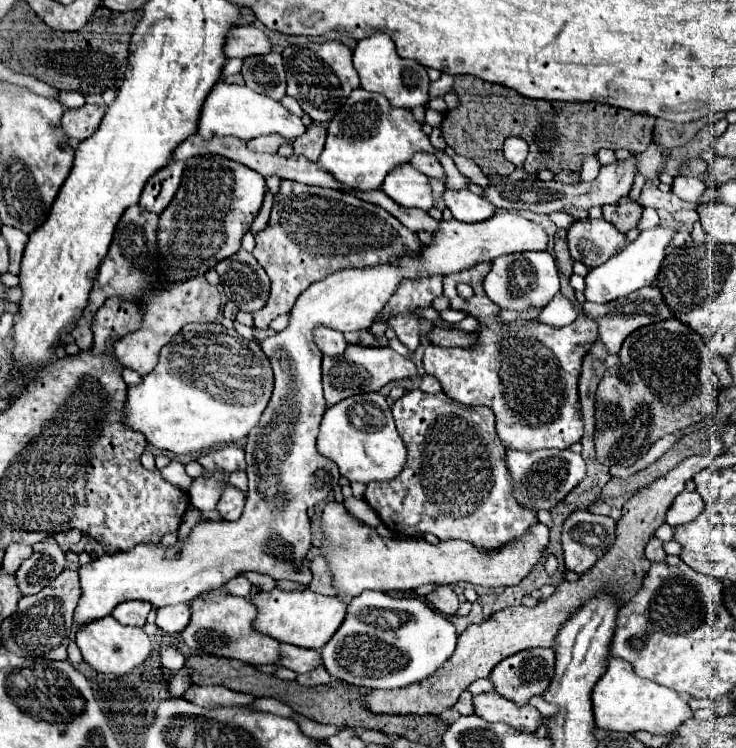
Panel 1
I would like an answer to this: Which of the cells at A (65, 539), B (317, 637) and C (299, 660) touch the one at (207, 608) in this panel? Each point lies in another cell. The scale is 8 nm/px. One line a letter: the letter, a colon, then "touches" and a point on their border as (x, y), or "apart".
A: apart
B: touches (258, 630)
C: touches (280, 654)

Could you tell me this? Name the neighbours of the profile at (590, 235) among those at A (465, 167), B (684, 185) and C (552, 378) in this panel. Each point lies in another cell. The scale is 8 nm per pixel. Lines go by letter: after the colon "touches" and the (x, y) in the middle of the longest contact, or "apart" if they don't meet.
A: apart
B: apart
C: apart

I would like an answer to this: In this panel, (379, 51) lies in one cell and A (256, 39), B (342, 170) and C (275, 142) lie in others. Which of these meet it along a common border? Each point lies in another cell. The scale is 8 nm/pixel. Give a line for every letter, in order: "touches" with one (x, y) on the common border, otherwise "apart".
A: apart
B: touches (386, 99)
C: apart

